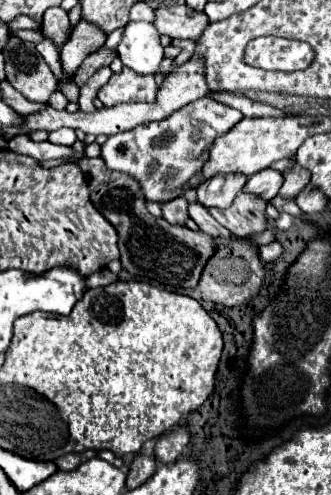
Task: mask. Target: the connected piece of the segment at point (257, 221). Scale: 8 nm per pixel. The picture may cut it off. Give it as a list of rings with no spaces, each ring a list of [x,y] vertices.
[[[240,192],[228,208],[224,210],[212,208],[210,214],[236,238],[246,238],[266,230],[264,210],[266,210],[266,202],[262,198]]]

